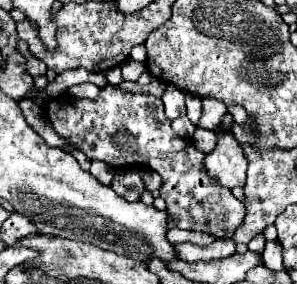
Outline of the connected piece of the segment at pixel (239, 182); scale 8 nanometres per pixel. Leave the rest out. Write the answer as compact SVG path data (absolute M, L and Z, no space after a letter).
M230 132L218 134L218 144L204 160L204 166L214 182L224 188L244 188L248 158L244 158L242 146Z

